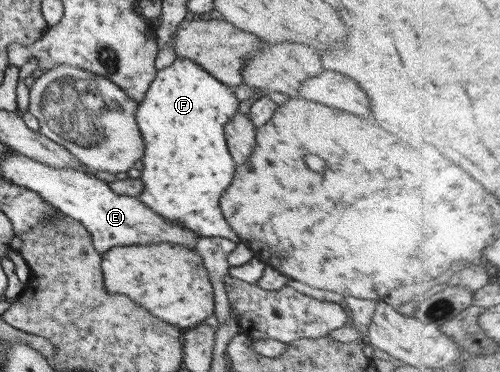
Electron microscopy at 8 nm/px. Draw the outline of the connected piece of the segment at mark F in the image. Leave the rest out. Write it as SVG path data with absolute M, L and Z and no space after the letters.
M179 57L163 70L156 70L153 81L135 108L135 124L143 140L143 157L139 180L144 187L137 198L157 216L167 222L183 225L199 237L220 236L239 243L240 238L231 230L219 210L220 196L233 176L233 160L227 152L224 125L238 110L238 101L232 88L217 82L213 76L192 60Z

